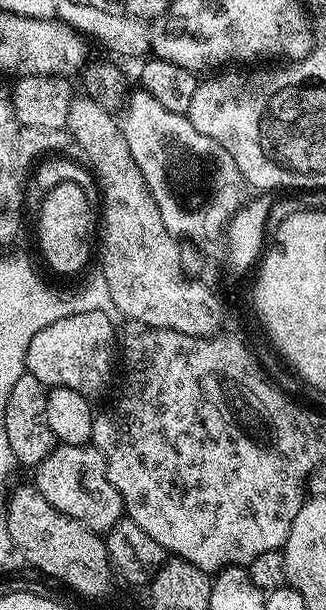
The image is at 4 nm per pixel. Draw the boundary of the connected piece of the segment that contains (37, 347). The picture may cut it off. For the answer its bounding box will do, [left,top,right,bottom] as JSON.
[27,311,116,399]

